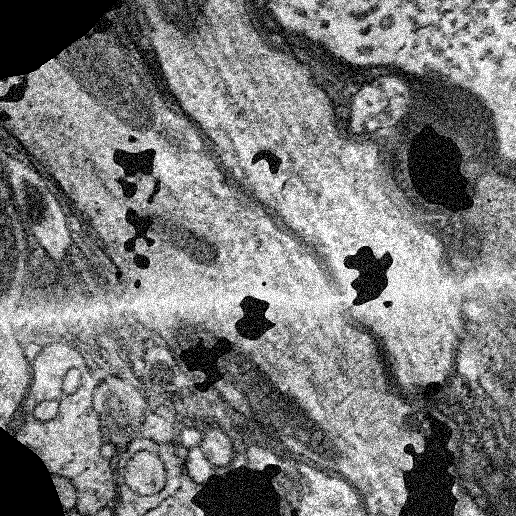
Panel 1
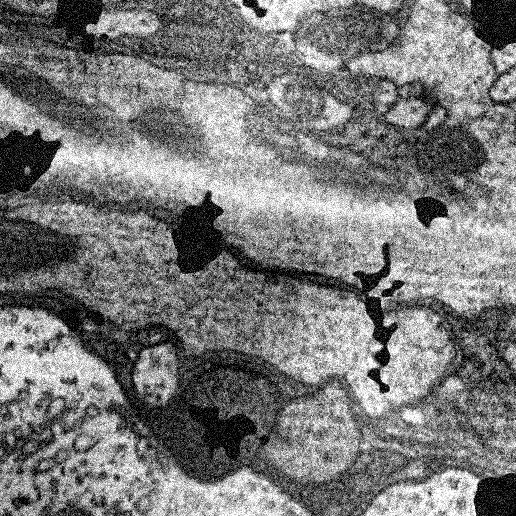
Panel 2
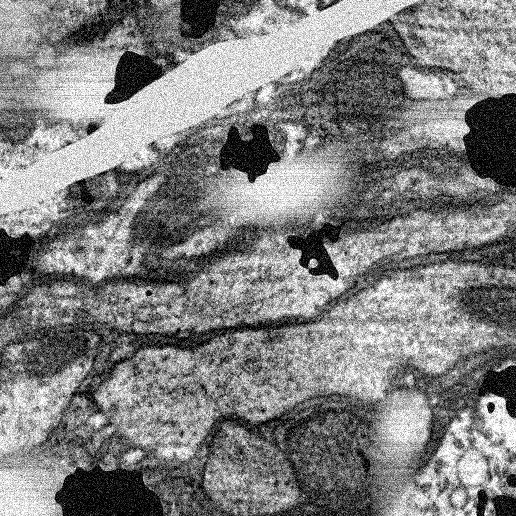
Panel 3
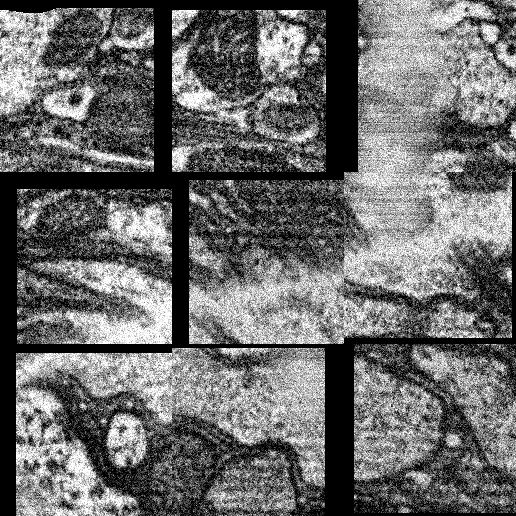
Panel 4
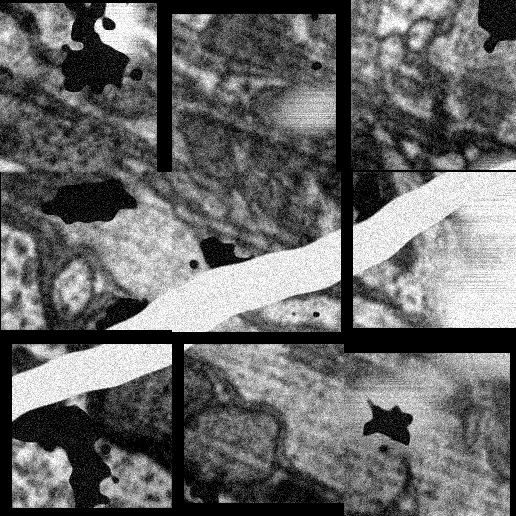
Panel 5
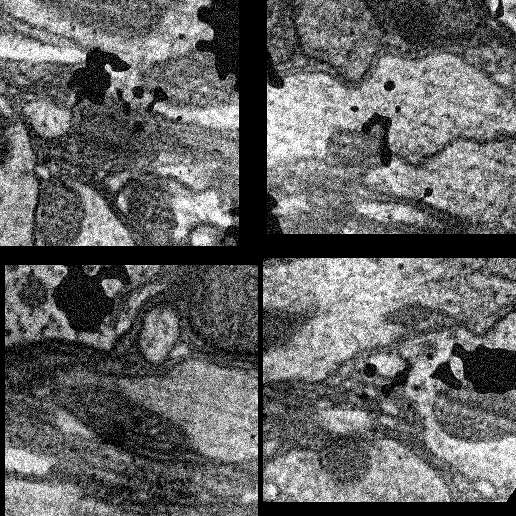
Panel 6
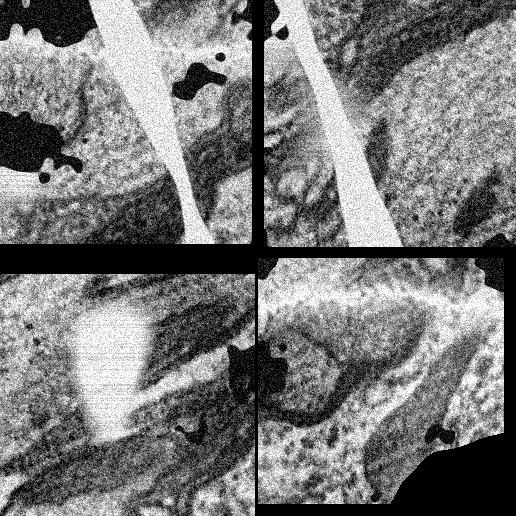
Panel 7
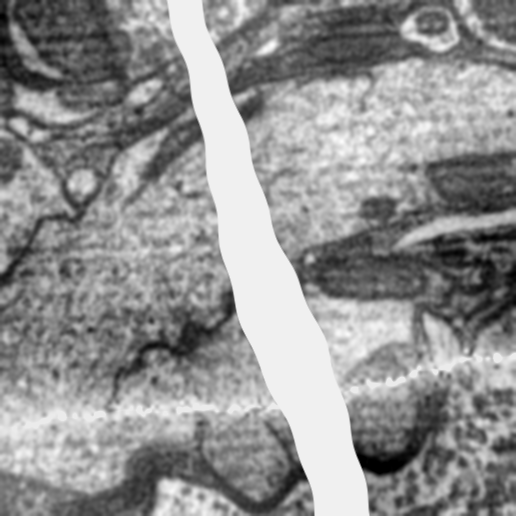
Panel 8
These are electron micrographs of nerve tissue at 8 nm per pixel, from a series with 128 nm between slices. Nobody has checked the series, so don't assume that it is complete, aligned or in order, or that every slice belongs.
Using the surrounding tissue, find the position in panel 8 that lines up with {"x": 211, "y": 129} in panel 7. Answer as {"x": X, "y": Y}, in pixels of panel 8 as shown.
{"x": 182, "y": 447}

